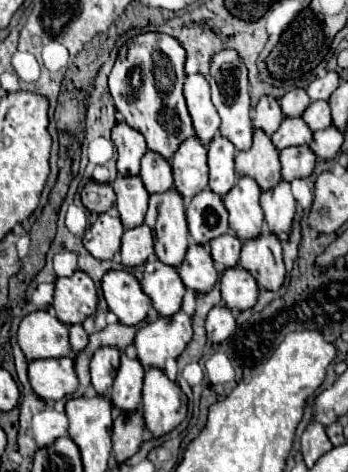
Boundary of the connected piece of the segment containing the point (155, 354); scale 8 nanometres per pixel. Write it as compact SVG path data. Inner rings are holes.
M178 311L170 319L158 317L154 323L140 327L134 339L136 357L144 369L164 369L166 359L178 359L186 343L192 339L192 319Z

